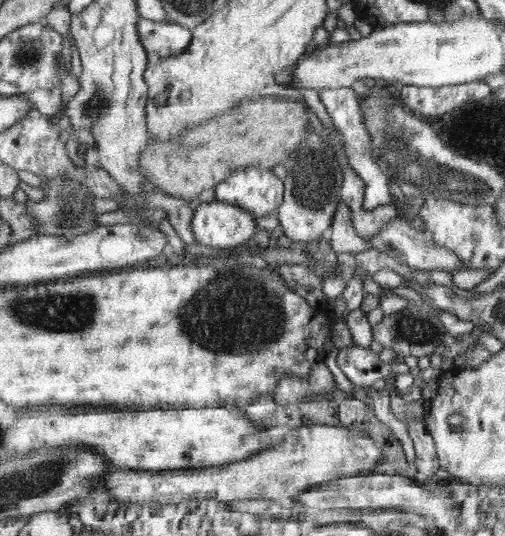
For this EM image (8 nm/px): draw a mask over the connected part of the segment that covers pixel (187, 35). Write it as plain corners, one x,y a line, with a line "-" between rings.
141,17
138,32
149,55
158,58
185,53
194,36
192,30
169,18
165,21
153,21

